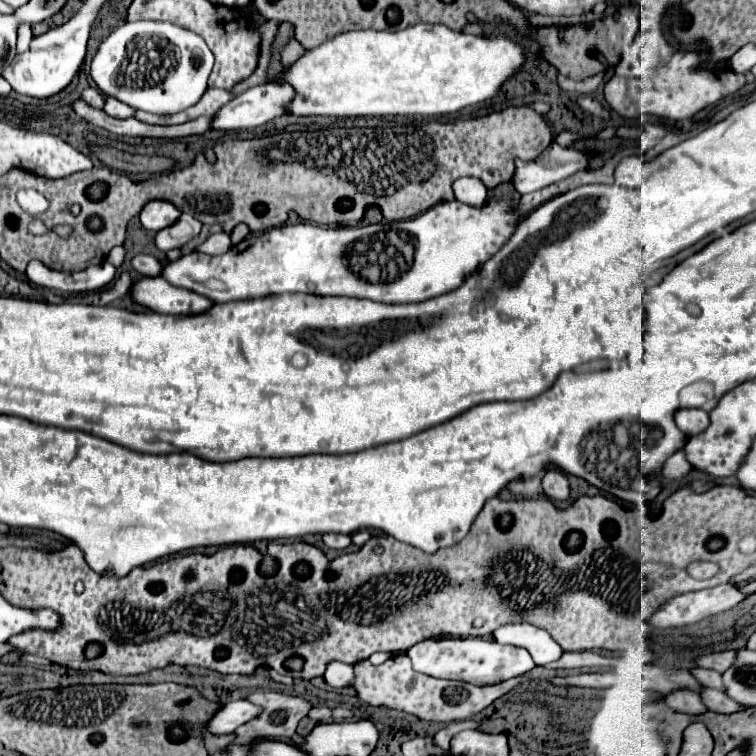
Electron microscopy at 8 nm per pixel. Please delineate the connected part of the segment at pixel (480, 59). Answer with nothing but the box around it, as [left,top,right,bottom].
[279,23,525,119]

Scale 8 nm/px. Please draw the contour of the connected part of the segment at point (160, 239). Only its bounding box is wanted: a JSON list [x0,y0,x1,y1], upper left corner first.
[155,213,201,251]

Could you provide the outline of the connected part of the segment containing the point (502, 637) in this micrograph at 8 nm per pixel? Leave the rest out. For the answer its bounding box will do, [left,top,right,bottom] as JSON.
[493,623,563,665]

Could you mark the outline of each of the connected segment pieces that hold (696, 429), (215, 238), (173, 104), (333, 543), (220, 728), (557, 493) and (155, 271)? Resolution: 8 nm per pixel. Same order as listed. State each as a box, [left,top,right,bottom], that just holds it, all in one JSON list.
[[675,411,709,437],[195,231,231,255],[91,21,213,115],[323,533,351,551],[207,699,261,735],[541,469,569,501],[131,253,163,277]]

